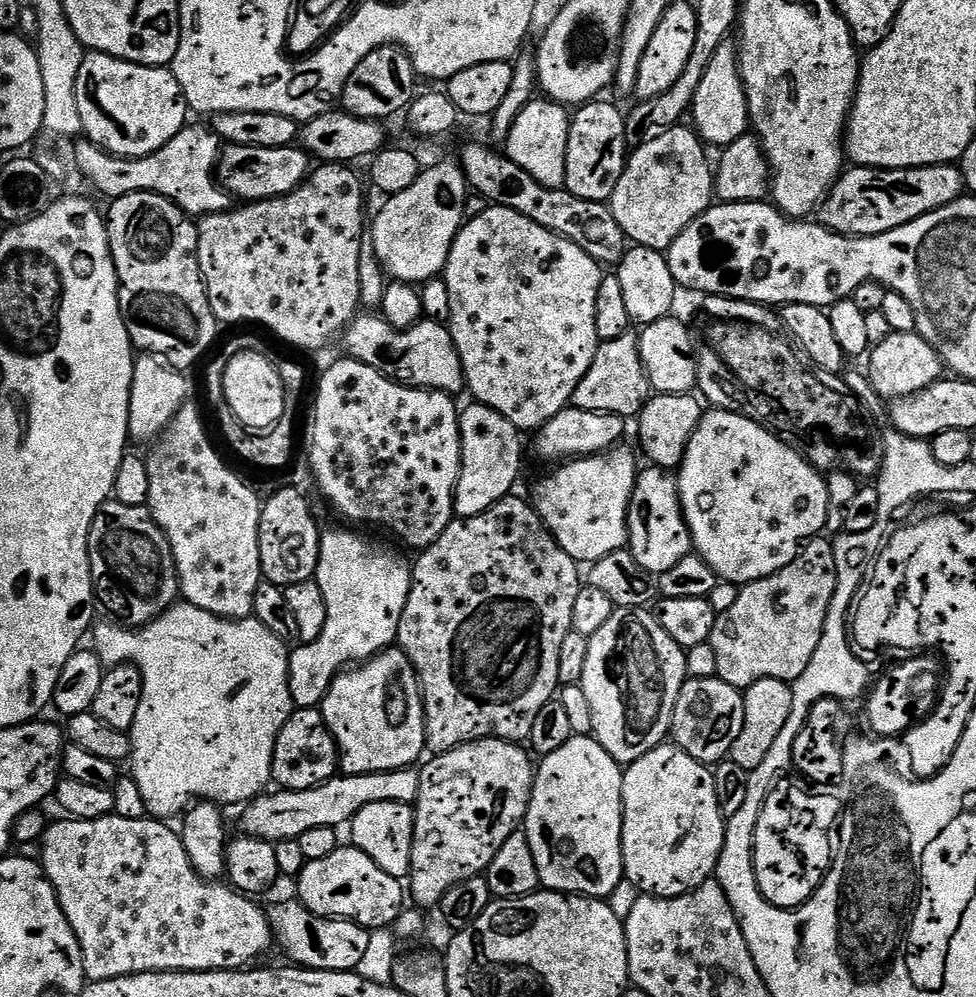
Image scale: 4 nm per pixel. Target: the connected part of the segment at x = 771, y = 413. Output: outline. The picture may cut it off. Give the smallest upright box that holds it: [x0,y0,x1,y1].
[690,296,886,478]

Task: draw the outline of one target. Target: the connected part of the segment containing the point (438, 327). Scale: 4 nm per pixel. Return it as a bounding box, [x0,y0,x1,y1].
[342,314,466,392]

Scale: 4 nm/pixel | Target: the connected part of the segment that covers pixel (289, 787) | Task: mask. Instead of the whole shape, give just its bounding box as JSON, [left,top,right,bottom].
[272,707,340,792]

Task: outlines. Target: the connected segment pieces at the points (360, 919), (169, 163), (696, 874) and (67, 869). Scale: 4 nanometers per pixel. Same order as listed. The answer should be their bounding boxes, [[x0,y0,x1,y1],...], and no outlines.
[[295,846,406,930],[76,126,234,218],[622,742,726,898],[39,814,274,981]]

